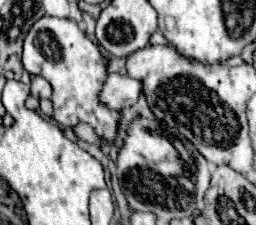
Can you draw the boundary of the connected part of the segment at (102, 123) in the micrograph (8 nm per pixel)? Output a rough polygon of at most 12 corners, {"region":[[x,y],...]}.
{"region":[[41,17],[23,67],[53,87],[59,125],[115,139],[107,61],[71,19]]}

